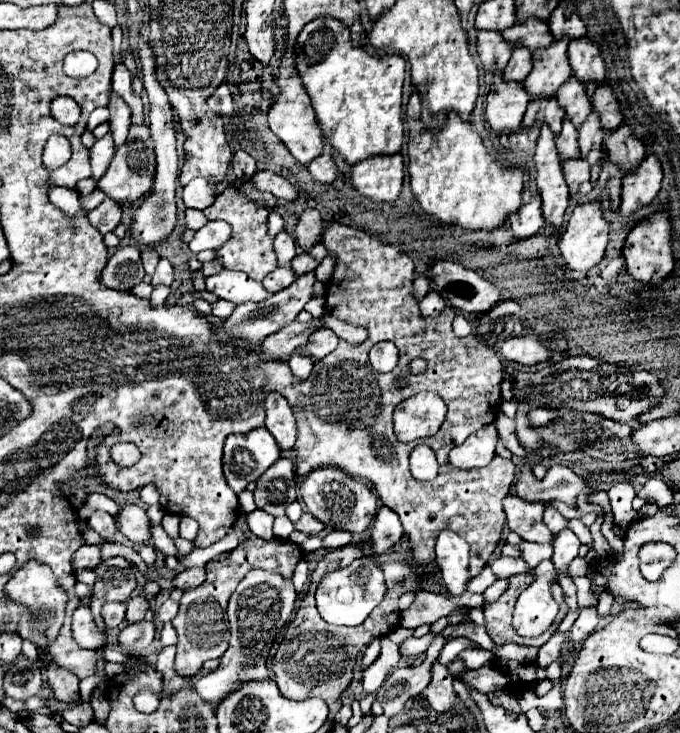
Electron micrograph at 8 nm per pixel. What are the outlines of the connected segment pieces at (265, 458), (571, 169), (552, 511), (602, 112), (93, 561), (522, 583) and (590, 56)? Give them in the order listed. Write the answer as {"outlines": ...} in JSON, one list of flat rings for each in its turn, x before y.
{"outlines":[[[264,426,246,434,230,434,224,442,222,458,228,486,240,494,252,482,256,482,278,458,280,446]],[[566,160,562,162,564,166,564,178,568,182,570,198,586,198,592,192,592,182,590,182,590,166,584,160]],[[548,506,548,508,544,510,544,524,546,524,554,534,558,534,560,530,566,528,566,518,564,518,554,506]],[[602,84,600,88,596,88,596,92,592,96,592,108,598,112,604,132,612,132,622,124,622,114,620,114,620,108,618,108,618,100,612,94,608,84]],[[82,544,72,558,74,570,96,568,98,564,100,564,100,550,98,550,98,546,90,546,90,544]],[[514,574,508,578,510,586,508,590,492,604,484,606,484,616,486,616,486,630,490,634,490,638,496,644,504,644,504,642,518,642,518,644,528,644,528,646,542,646,544,642,548,642,548,638,554,632,544,632,540,634,540,638,520,638,516,634,516,630,512,630,512,610,514,610,514,602,520,596,520,592,532,582,530,576,526,574]],[[588,36,570,42,568,62,572,68,572,76,576,80,580,80,582,84,596,82,600,86,604,82,604,74,606,74,604,60,600,58,598,46,592,44,592,40]]]}

